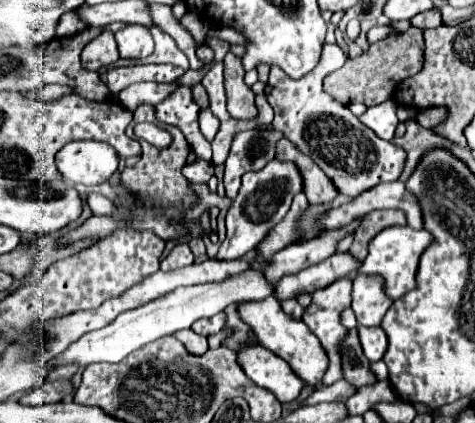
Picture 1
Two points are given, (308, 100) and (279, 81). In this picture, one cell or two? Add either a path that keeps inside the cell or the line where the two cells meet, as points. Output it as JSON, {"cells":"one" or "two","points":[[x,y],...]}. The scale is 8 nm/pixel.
{"cells":"one","points":[[295,84]]}

